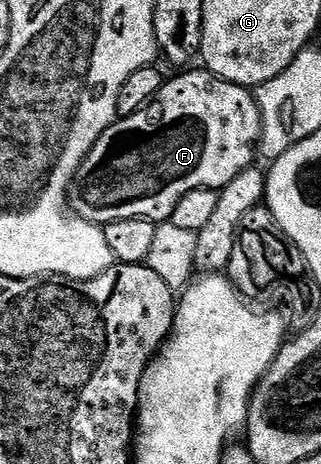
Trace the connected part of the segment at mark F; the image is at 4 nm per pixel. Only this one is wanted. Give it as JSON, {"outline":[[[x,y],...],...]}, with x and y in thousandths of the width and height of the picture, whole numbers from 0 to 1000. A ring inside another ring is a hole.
{"outline":[[[632,144],[551,157],[561,159],[539,175],[536,168],[514,172],[464,226],[417,248],[364,256],[312,293],[305,308],[293,308],[255,360],[243,360],[237,384],[212,407],[212,438],[227,459],[283,485],[321,489],[374,474],[520,478],[567,420],[620,407],[692,409],[729,377],[766,369],[801,345],[813,265],[788,194],[670,166]]]}

